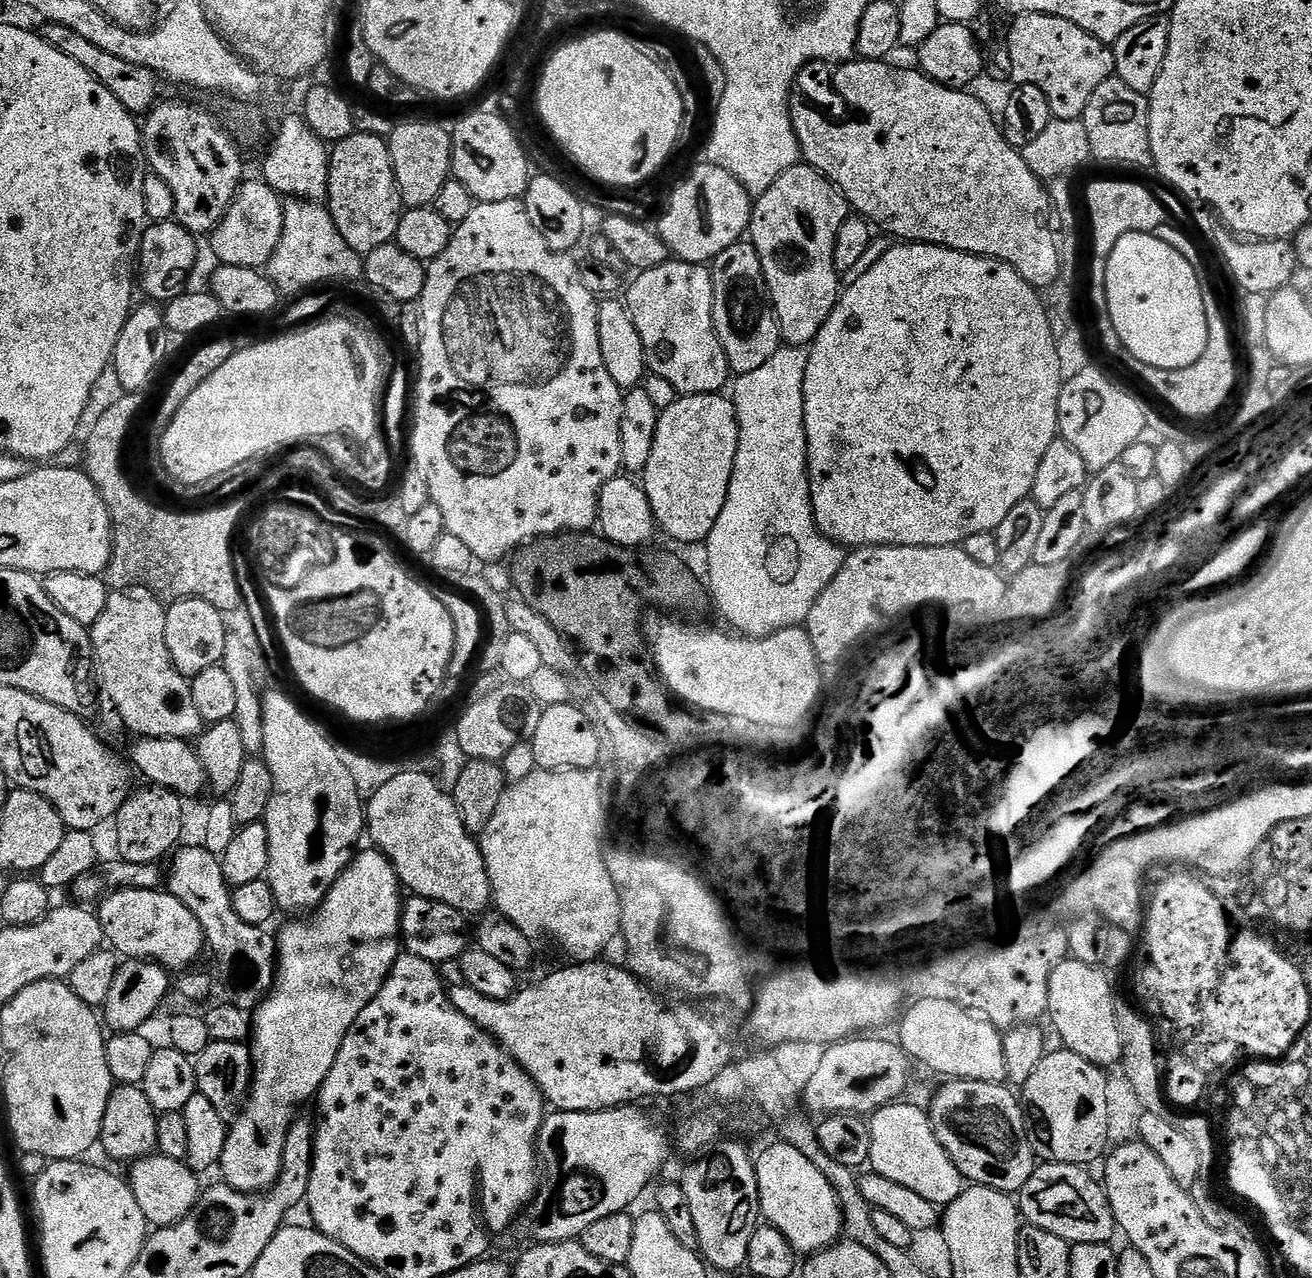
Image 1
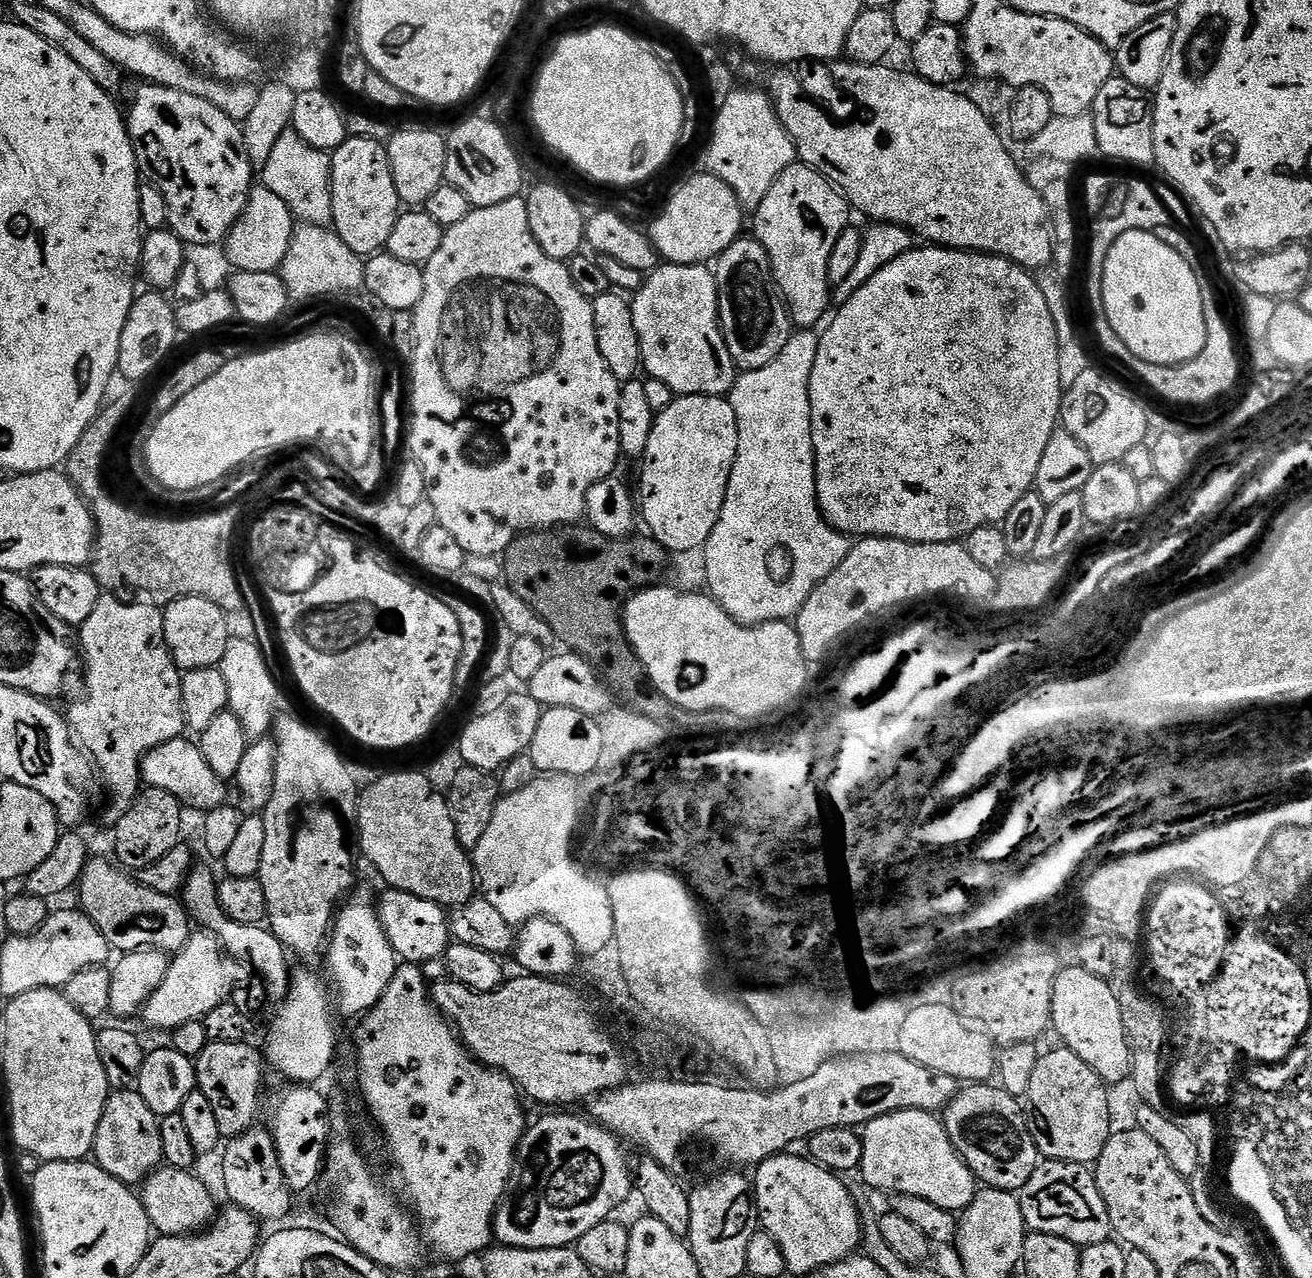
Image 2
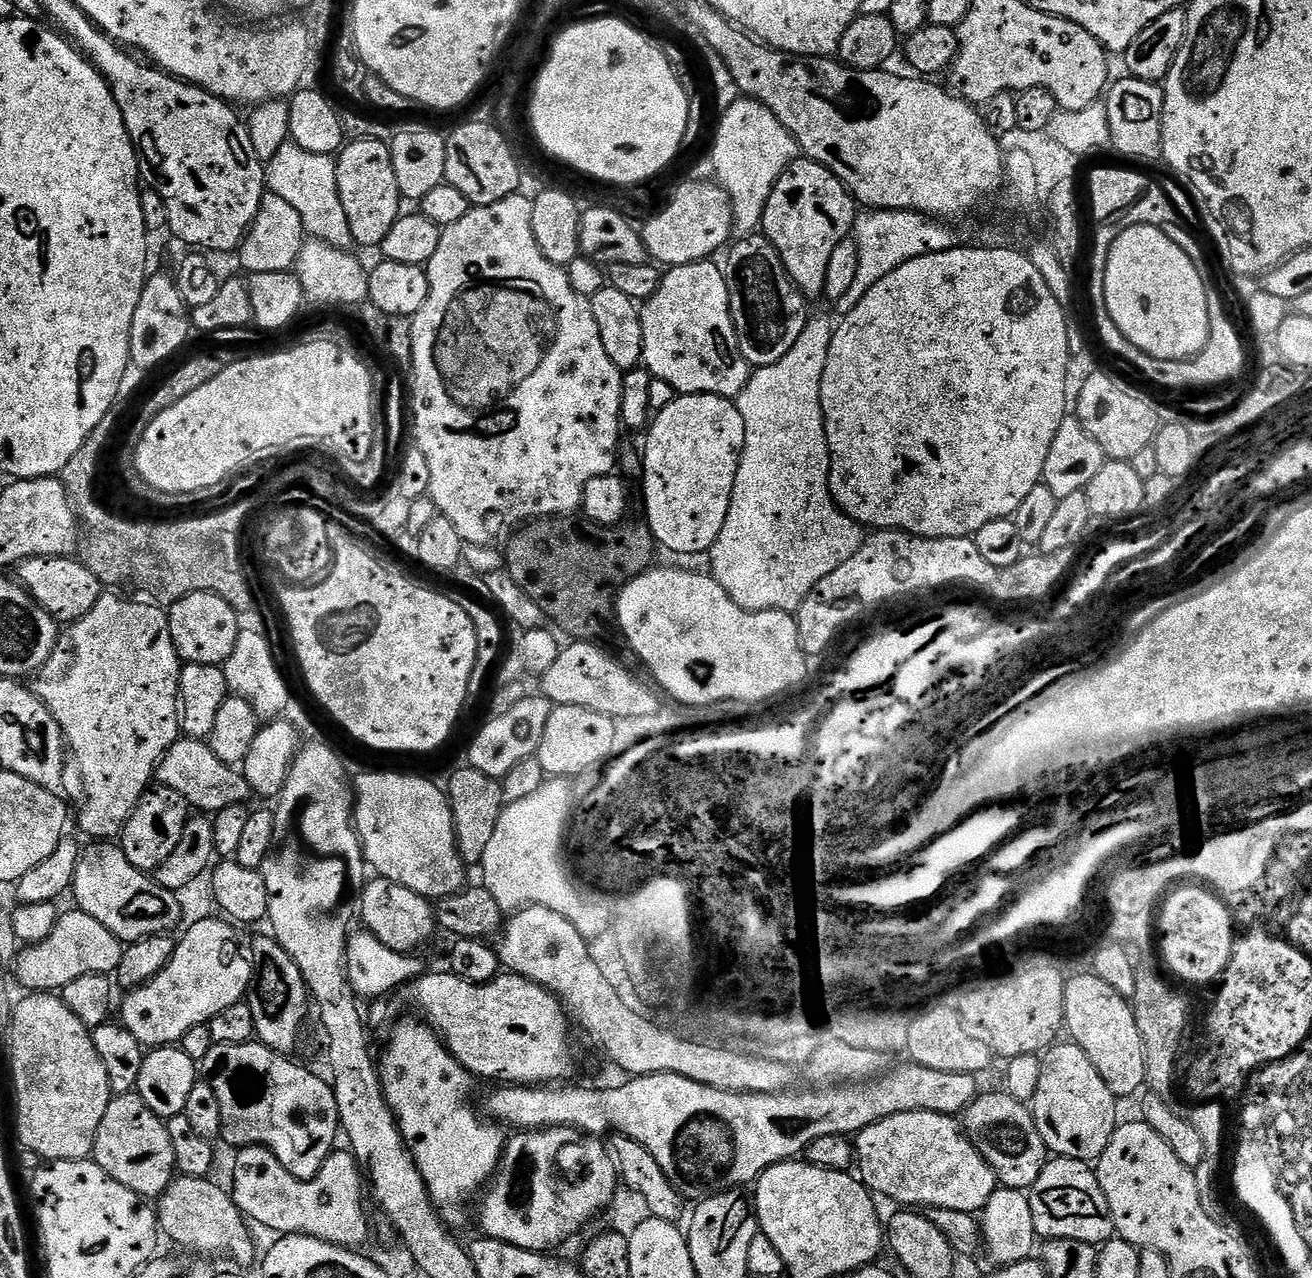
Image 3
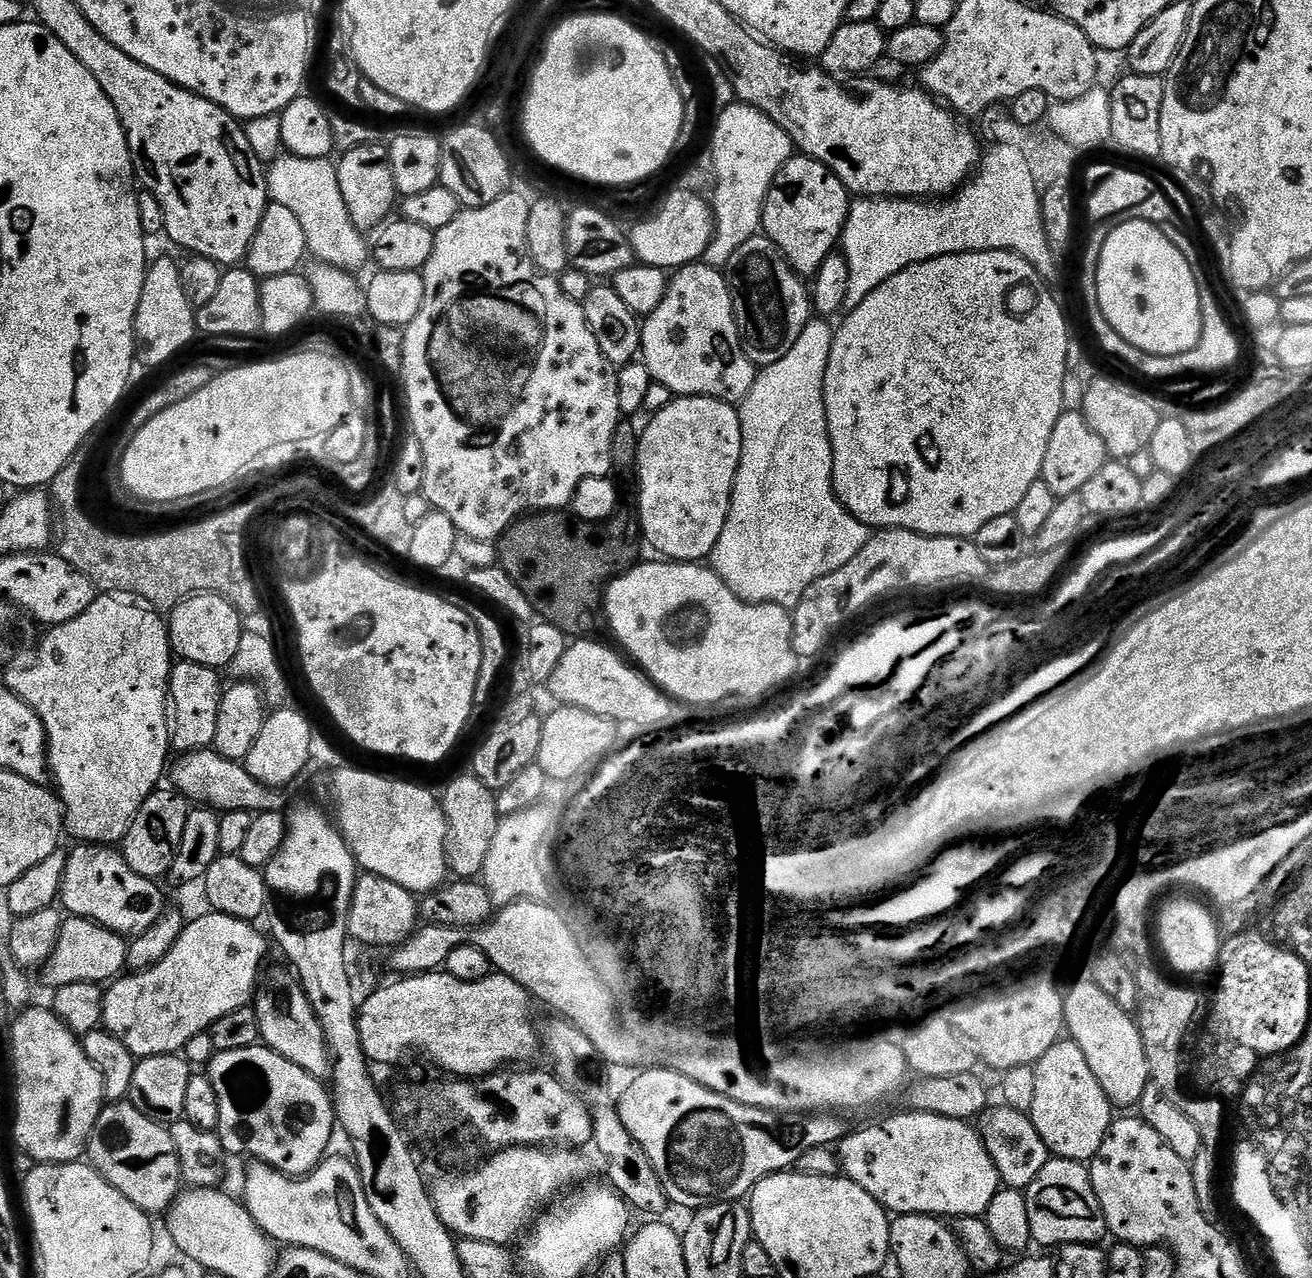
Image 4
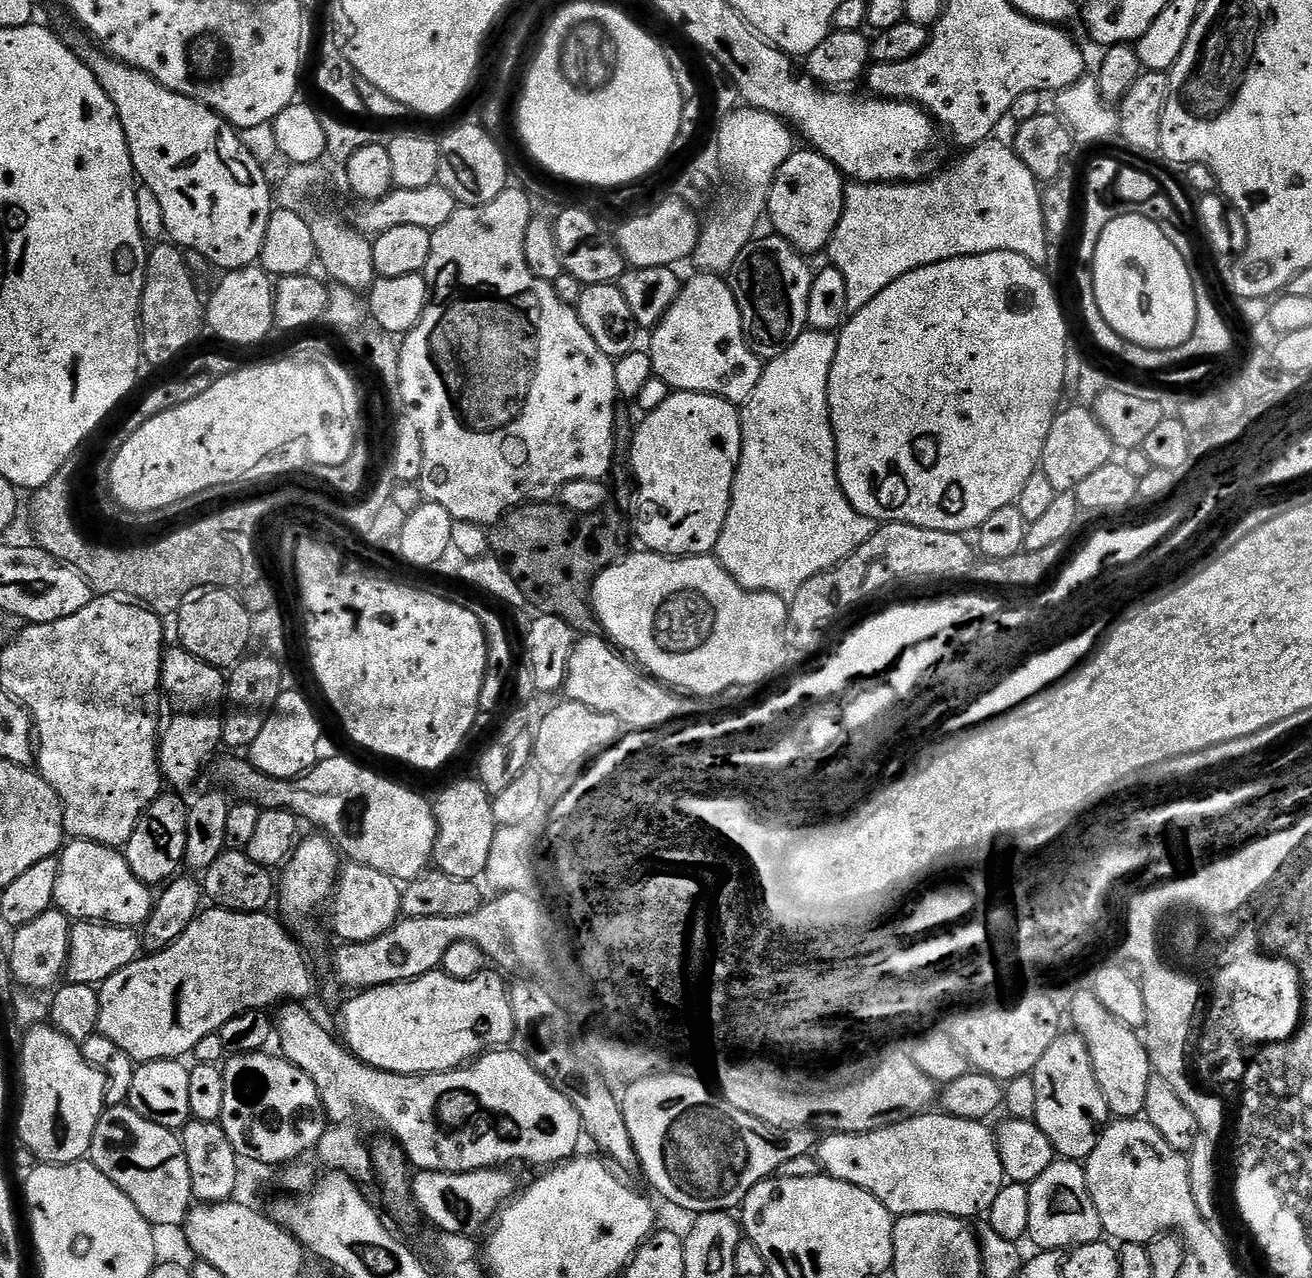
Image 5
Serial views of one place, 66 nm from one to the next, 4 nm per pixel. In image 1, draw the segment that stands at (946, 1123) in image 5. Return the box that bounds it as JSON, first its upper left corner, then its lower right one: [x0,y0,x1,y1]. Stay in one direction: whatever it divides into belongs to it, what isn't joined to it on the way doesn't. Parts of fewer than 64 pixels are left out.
[868,1102,966,1206]

